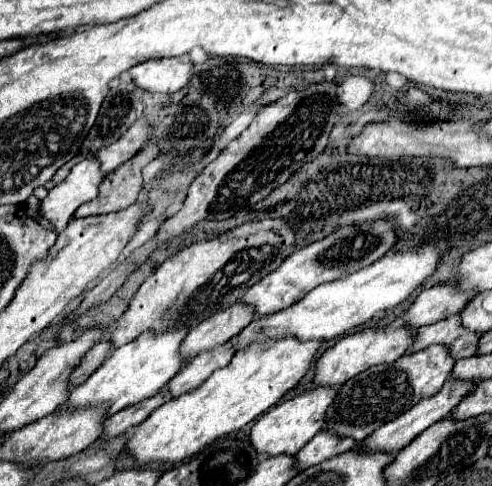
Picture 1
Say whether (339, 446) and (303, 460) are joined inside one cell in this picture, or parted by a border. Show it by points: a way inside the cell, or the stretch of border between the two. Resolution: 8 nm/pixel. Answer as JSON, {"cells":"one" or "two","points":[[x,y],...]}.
{"cells":"one","points":[[335,450],[313,459]]}

